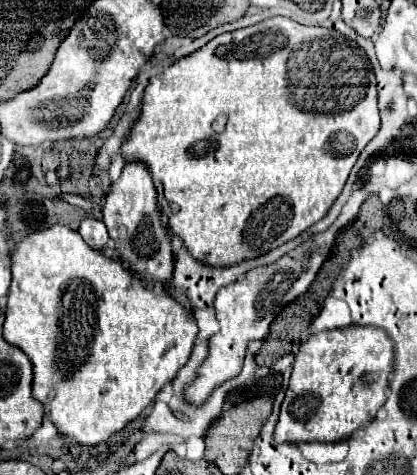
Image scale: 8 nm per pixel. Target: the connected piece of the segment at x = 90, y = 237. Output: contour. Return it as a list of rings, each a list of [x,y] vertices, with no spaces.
[[[85,218],[81,222],[81,228],[79,228],[79,234],[83,236],[83,240],[95,248],[95,250],[101,250],[107,240],[109,240],[109,234],[107,234],[107,228],[101,220],[95,220],[95,218]]]

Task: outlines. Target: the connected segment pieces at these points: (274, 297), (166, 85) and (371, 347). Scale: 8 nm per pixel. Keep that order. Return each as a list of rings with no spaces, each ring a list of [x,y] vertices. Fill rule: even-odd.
[[[365,188],[355,190],[349,196],[349,200],[345,202],[339,218],[325,232],[307,238],[295,250],[291,250],[289,254],[285,254],[277,262],[273,262],[269,266],[259,266],[259,268],[249,270],[243,278],[223,286],[217,292],[217,296],[215,296],[215,310],[217,310],[217,320],[219,320],[219,332],[215,336],[211,336],[211,340],[209,340],[209,354],[207,354],[205,362],[197,368],[195,380],[185,386],[183,396],[185,396],[187,404],[193,404],[193,406],[205,404],[215,388],[219,388],[227,380],[239,376],[239,372],[243,368],[247,344],[251,340],[263,342],[265,336],[269,334],[271,322],[279,316],[279,312],[289,302],[293,302],[295,298],[299,298],[301,294],[305,294],[309,290],[311,282],[315,280],[321,264],[325,262],[325,258],[327,258],[327,254],[329,254],[329,250],[331,250],[333,242],[335,242],[337,232],[343,226],[347,226],[349,220],[353,222],[357,218],[357,212],[359,212],[359,208],[361,208],[361,204],[363,204],[363,200],[367,196],[369,196],[369,190],[365,190]]]
[[[277,16],[249,28],[221,34],[195,54],[181,58],[163,74],[151,78],[143,96],[141,118],[123,144],[123,160],[141,160],[149,166],[171,232],[183,238],[193,258],[209,266],[231,266],[297,238],[321,220],[341,194],[361,150],[373,140],[379,128],[377,80],[367,54],[357,42],[333,28],[309,28],[291,18]],[[311,62],[317,66],[317,72],[321,70],[319,74],[323,74],[317,80],[325,82],[313,82],[313,76],[305,76],[313,72],[301,68],[311,66]],[[359,100],[361,146],[353,146],[353,134],[357,134],[357,114],[353,114],[353,106],[357,106]],[[223,112],[227,112],[229,122],[225,132],[219,134],[213,130],[213,122]]]
[[[347,326],[323,330],[301,344],[295,354],[291,382],[281,404],[279,422],[275,428],[277,442],[335,442],[349,438],[357,428],[369,424],[377,410],[385,404],[389,374],[393,372],[393,340],[377,326]]]

